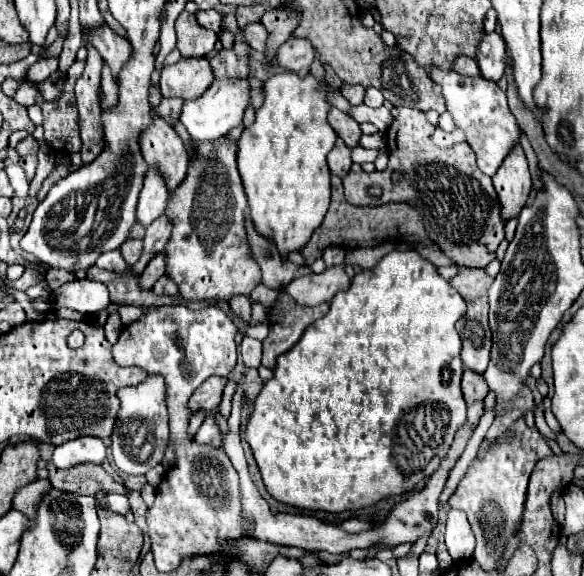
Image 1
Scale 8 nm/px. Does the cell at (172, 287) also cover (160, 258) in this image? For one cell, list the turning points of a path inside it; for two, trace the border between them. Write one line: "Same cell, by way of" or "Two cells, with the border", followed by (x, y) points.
Two cells, with the border (153, 289), (154, 284), (158, 281), (158, 278), (160, 278), (160, 276), (165, 275)

